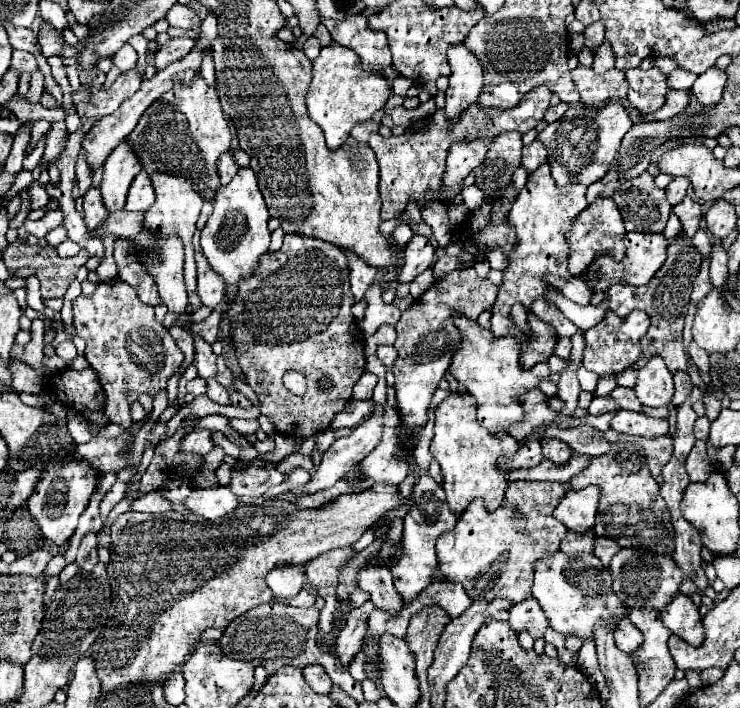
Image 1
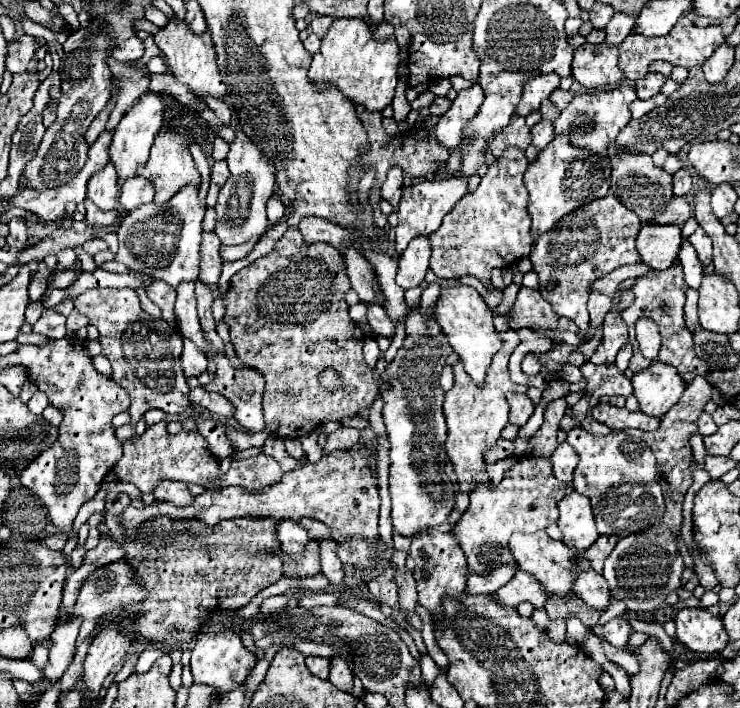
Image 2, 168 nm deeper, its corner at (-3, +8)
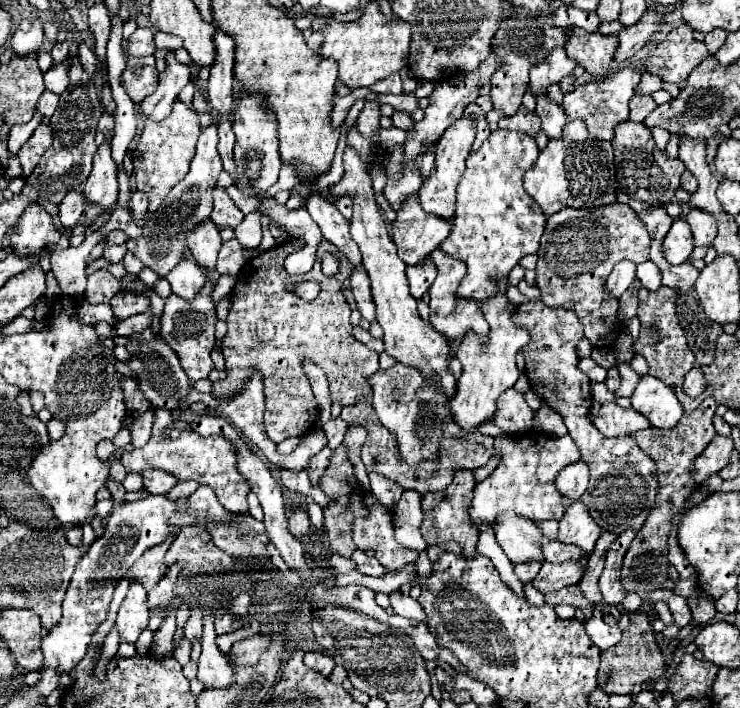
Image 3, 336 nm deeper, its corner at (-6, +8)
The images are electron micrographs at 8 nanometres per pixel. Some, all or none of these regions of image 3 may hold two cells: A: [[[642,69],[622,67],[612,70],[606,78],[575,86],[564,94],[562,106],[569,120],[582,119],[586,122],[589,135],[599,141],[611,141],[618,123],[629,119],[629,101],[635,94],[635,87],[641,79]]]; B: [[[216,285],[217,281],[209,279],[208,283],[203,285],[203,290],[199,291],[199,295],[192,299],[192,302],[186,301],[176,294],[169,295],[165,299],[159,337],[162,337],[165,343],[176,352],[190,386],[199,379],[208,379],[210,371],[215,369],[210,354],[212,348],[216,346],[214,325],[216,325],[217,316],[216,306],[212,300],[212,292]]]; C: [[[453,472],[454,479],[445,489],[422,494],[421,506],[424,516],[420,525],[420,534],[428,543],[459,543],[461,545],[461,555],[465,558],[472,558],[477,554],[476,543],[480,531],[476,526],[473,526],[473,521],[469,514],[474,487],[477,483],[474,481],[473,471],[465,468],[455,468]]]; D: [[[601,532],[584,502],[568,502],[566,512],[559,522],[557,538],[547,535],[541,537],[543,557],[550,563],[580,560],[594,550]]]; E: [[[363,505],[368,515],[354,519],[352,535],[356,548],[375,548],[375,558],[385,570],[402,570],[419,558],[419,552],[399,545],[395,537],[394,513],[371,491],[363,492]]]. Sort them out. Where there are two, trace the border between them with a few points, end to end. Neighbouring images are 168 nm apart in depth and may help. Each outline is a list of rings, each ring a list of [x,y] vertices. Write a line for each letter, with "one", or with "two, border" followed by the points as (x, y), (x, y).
A: one
B: one
C: one
D: two, border (557, 539), (577, 546), (586, 554)
E: one

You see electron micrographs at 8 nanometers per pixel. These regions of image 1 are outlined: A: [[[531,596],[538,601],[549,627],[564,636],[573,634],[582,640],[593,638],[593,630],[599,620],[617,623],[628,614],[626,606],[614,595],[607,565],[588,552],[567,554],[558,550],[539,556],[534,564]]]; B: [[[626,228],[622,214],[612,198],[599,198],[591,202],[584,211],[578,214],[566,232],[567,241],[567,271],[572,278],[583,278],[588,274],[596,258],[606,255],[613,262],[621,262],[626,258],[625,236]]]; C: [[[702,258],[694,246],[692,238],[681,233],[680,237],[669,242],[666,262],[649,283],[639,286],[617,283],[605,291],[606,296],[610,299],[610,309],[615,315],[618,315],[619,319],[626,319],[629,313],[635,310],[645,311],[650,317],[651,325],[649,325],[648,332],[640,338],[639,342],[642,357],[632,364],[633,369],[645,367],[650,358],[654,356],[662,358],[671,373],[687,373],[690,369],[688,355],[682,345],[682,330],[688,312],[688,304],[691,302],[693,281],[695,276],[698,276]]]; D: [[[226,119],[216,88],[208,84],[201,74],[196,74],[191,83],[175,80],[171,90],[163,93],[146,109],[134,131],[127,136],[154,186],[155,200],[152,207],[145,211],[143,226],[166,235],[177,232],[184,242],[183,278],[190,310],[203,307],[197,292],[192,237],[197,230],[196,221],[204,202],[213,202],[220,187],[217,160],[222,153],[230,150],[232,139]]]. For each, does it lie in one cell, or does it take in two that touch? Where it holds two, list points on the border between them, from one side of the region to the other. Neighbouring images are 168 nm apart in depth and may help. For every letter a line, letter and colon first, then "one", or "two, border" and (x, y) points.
A: one
B: one
C: one
D: two, border (149, 174), (153, 170), (165, 170), (180, 174), (204, 201)

